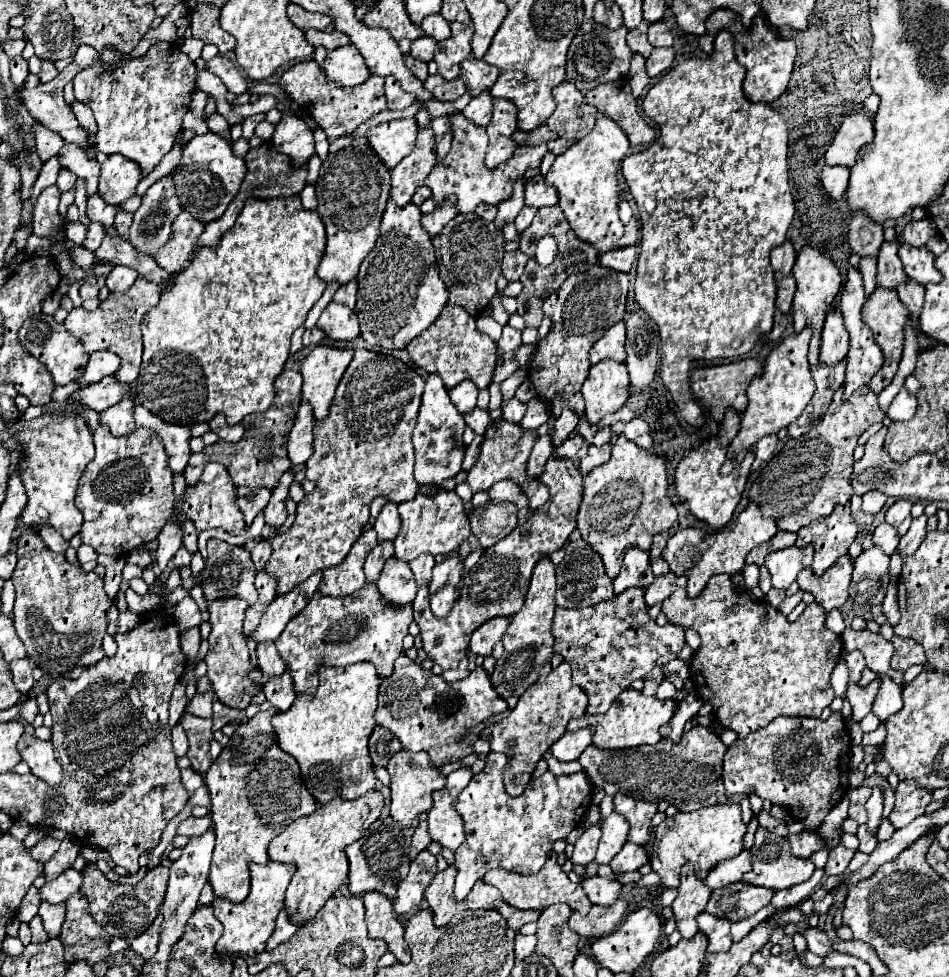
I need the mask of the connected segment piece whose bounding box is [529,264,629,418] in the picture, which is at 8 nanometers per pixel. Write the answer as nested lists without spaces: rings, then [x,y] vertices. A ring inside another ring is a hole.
[[[593,264],[585,272],[569,276],[561,288],[543,302],[543,314],[551,318],[553,326],[549,334],[537,344],[537,352],[529,366],[529,376],[537,394],[549,402],[551,414],[555,418],[563,408],[571,408],[577,414],[583,414],[585,400],[581,396],[581,386],[587,380],[591,368],[589,350],[607,328],[625,318],[627,288],[629,274]]]

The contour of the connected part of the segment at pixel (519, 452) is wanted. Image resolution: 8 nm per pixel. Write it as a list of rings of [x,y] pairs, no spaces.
[[[505,420],[493,422],[491,428],[485,432],[479,462],[467,474],[467,484],[471,486],[471,490],[479,490],[479,488],[489,490],[495,482],[509,478],[525,490],[531,508],[543,506],[549,500],[549,490],[537,478],[531,478],[525,472],[533,444],[535,444],[535,430],[523,430],[519,424],[511,424],[511,422],[505,422]]]

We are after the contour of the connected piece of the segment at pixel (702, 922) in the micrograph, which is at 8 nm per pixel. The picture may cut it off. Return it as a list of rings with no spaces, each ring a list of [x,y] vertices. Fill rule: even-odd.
[[[703,912],[697,916],[697,924],[699,924],[699,930],[705,932],[709,938],[707,952],[727,952],[731,948],[733,940],[731,940],[731,922],[729,920]]]

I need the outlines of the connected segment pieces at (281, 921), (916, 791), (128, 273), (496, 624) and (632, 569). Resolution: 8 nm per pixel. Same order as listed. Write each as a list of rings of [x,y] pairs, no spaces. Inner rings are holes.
[[[283,910],[283,912],[277,916],[277,926],[275,926],[275,932],[273,932],[273,934],[271,934],[271,938],[267,940],[265,950],[269,952],[269,950],[277,948],[281,942],[289,940],[289,936],[291,936],[295,930],[297,930],[297,926],[295,926],[295,924],[289,924],[289,916],[287,916],[287,912]]]
[[[901,780],[895,790],[895,798],[897,802],[889,818],[895,828],[903,828],[911,824],[917,816],[925,814],[925,808],[931,802],[931,790],[917,788],[915,780]]]
[[[115,266],[109,274],[107,274],[107,288],[111,292],[127,292],[131,288],[131,284],[137,278],[137,270],[127,268],[127,266]]]
[[[495,618],[495,620],[487,620],[485,624],[481,624],[473,636],[471,636],[471,652],[475,656],[491,656],[493,646],[501,640],[501,636],[505,634],[509,626],[509,618]]]
[[[629,548],[621,566],[619,576],[613,580],[615,586],[615,594],[625,592],[627,588],[639,586],[639,588],[647,588],[653,582],[653,572],[649,568],[649,552],[641,550],[641,548]]]

